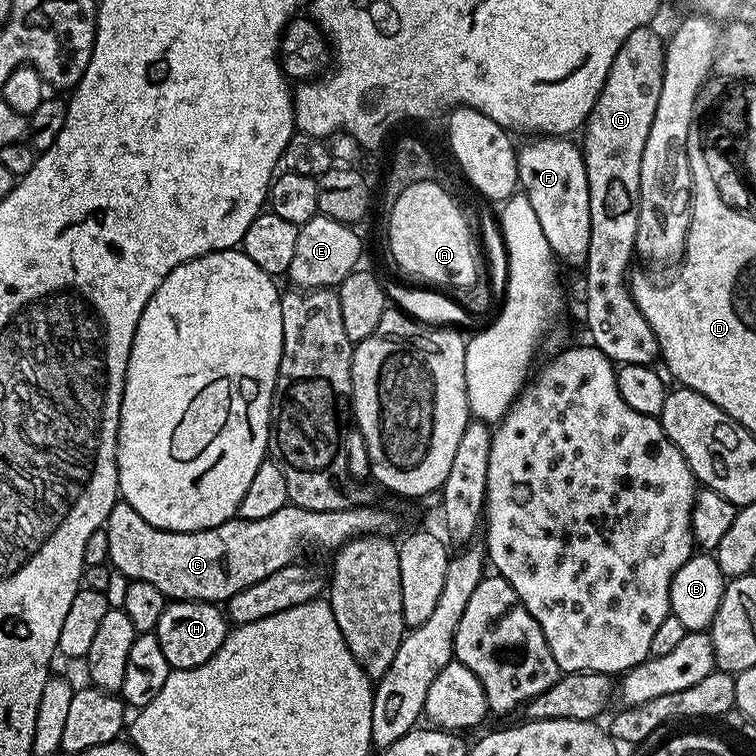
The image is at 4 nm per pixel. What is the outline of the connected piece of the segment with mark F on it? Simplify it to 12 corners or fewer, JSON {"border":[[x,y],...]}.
{"border":[[528,138],[522,194],[557,261],[590,250],[590,186],[579,143]]}

